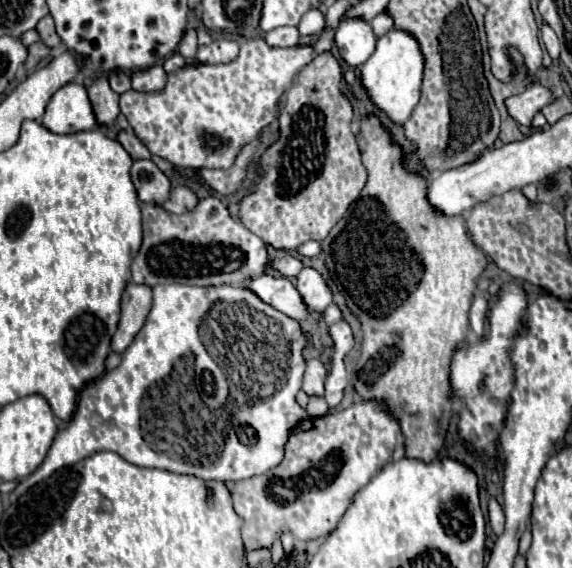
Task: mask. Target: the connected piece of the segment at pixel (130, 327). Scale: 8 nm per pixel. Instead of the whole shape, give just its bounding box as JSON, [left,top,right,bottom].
[111,283,151,353]

